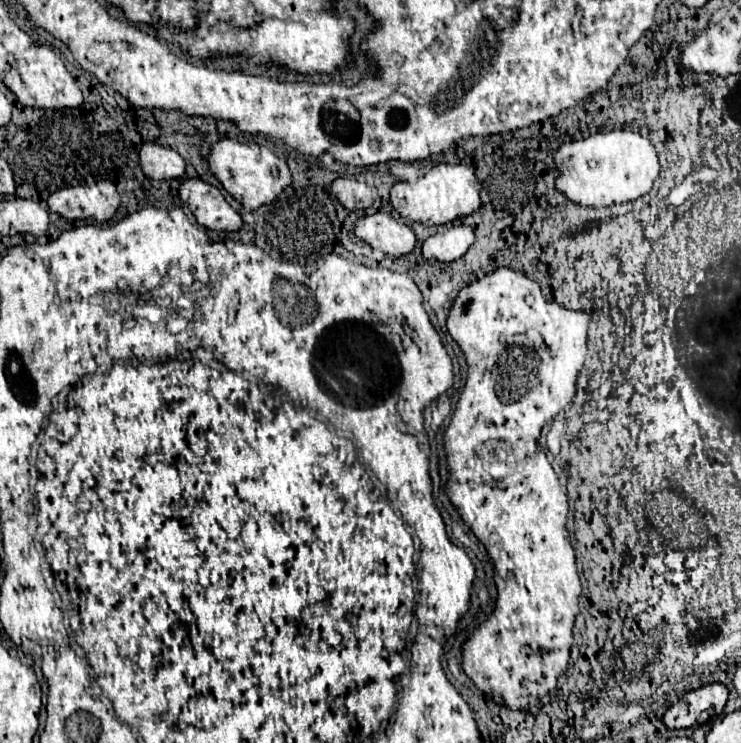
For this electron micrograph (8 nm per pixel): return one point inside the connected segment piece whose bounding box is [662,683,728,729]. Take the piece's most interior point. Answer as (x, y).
(683, 714)

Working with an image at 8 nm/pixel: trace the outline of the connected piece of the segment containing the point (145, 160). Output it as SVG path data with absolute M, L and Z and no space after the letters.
M156 143L142 145L140 167L150 179L178 179L186 169L180 153Z

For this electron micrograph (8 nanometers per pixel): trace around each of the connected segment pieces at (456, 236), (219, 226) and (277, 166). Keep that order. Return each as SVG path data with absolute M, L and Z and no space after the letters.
M454 225L444 233L436 233L422 243L422 255L426 261L450 263L460 259L474 243L474 231L466 225Z
M186 179L178 187L178 195L194 213L198 225L214 231L236 231L242 227L240 215L226 203L214 185L202 179Z
M220 139L214 143L208 155L208 165L222 187L246 209L258 209L266 203L272 203L292 181L288 165L278 159L268 147L244 145L236 139Z

